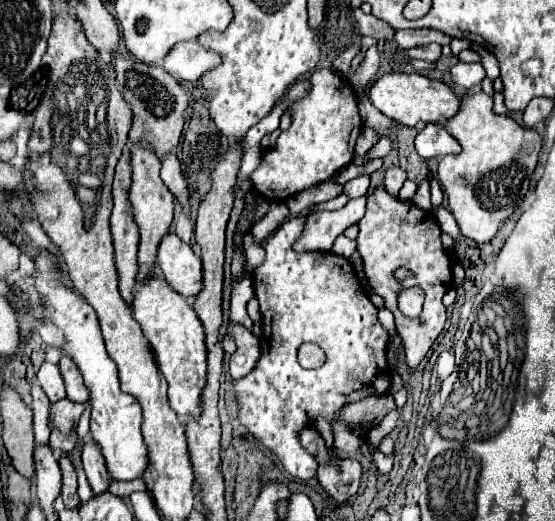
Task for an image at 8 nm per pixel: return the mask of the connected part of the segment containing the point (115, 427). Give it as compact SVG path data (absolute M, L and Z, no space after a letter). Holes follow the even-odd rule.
M39 251L33 261L35 261L33 287L39 295L37 305L43 311L47 311L47 307L51 307L51 313L45 319L55 323L55 327L63 331L65 343L61 349L69 359L75 361L75 365L81 371L81 377L85 381L85 387L89 389L91 435L95 441L87 441L83 445L81 463L83 463L83 469L87 473L93 493L99 495L99 493L107 491L109 481L111 481L109 475L117 481L131 481L131 479L141 477L147 467L147 447L141 437L141 407L133 395L121 391L117 367L105 351L97 315L95 315L93 307L73 287L67 287L59 279L59 269L61 269L59 259L53 253ZM105 463L107 463L107 467L105 467ZM107 469L109 469L109 473L107 473Z

